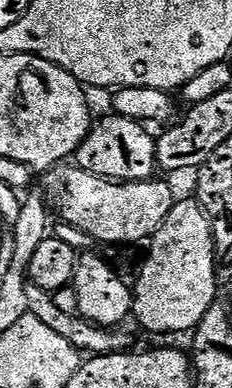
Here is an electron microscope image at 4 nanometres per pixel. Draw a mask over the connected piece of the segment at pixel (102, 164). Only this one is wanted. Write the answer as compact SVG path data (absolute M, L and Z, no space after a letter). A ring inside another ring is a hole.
M109 114L93 123L91 131L82 143L76 148L74 160L79 167L84 168L95 176L105 176L108 180L118 180L121 182L144 182L155 177L158 170L157 139L145 129L147 128L141 121L127 119L124 116Z

